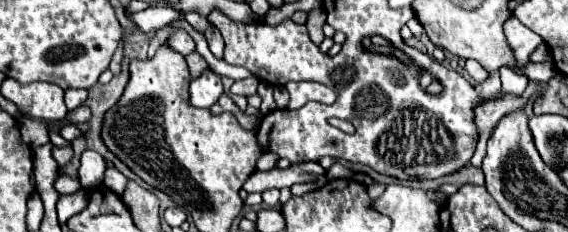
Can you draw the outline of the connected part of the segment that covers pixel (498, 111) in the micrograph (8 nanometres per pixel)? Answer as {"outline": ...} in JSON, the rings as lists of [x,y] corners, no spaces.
{"outline":[[[531,81],[525,89],[525,93],[521,93],[519,97],[511,97],[511,95],[503,95],[495,101],[483,101],[483,105],[475,105],[475,125],[479,129],[479,143],[477,143],[477,151],[475,155],[471,157],[471,165],[481,165],[481,159],[485,157],[485,147],[487,147],[487,139],[493,131],[493,127],[499,123],[499,119],[513,111],[515,107],[517,109],[523,109],[529,101],[531,95],[535,95],[539,91],[539,81]]]}

